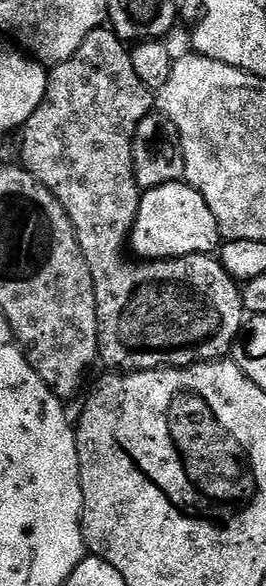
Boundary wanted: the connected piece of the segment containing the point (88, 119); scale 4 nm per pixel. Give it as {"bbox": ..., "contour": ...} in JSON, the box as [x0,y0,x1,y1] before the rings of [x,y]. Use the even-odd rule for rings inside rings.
{"bbox":[21,27,245,373],"contour":[[[100,27],[89,31],[85,35],[85,43],[77,47],[77,51],[65,63],[54,66],[47,74],[47,90],[43,96],[42,103],[33,111],[33,115],[25,122],[21,130],[23,136],[23,161],[22,168],[37,178],[45,188],[51,192],[61,203],[61,207],[69,215],[69,219],[75,228],[77,243],[85,255],[85,263],[89,263],[89,271],[93,275],[95,284],[95,298],[97,299],[97,327],[99,328],[99,356],[102,364],[108,365],[108,370],[122,371],[124,373],[136,373],[138,369],[162,369],[170,367],[172,369],[188,369],[191,365],[200,365],[203,361],[224,360],[234,350],[236,341],[241,336],[241,330],[245,325],[245,310],[243,307],[243,294],[240,286],[228,275],[225,267],[214,256],[206,253],[197,255],[185,255],[184,257],[174,257],[164,261],[144,261],[136,263],[134,260],[127,261],[128,254],[125,250],[129,245],[131,228],[137,219],[139,210],[139,198],[141,190],[135,182],[135,168],[133,167],[133,143],[135,142],[135,132],[141,123],[153,111],[153,93],[137,79],[137,74],[133,72],[133,59],[131,50],[125,42],[118,37],[114,29],[110,27]]]}

